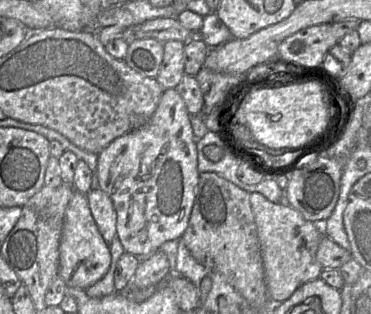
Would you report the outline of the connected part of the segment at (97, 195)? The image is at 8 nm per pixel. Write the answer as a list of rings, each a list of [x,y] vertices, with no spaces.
[[[100,188],[91,189],[86,196],[98,230],[110,247],[112,240],[117,235],[117,214],[113,202]]]

